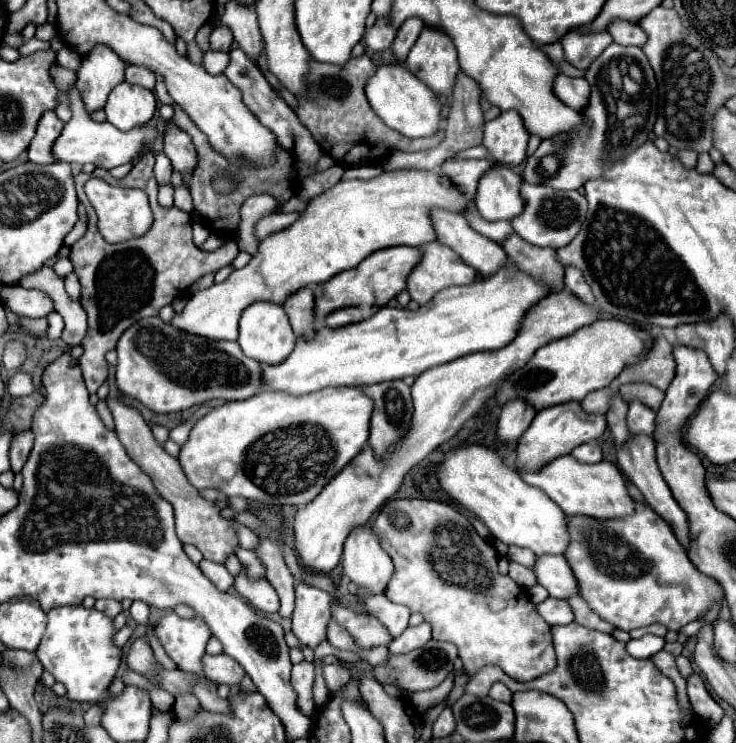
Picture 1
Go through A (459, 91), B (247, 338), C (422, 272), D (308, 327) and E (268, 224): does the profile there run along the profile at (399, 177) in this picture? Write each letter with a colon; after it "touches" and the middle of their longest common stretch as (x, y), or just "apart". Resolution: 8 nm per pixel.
A: touches (410, 168)
B: touches (250, 304)
C: touches (428, 242)
D: touches (295, 291)
E: touches (281, 229)

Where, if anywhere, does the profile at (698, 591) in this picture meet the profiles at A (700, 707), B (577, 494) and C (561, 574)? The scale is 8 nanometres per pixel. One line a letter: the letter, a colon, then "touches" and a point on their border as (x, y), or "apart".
A: apart
B: touches (605, 519)
C: touches (573, 574)

